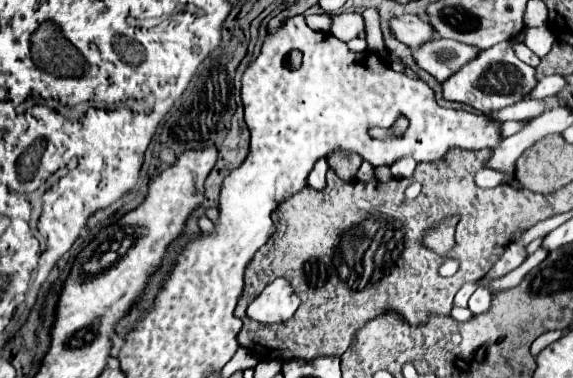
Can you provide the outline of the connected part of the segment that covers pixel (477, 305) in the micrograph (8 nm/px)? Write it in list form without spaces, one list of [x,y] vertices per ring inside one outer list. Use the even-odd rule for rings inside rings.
[[[479,286],[473,296],[469,298],[469,310],[473,314],[481,314],[481,312],[487,312],[487,308],[491,306],[491,292],[483,286]]]

